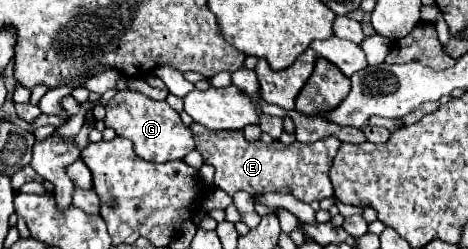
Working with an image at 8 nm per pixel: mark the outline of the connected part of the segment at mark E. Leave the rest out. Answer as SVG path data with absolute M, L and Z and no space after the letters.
M197 123L191 125L191 131L195 137L195 149L203 155L205 163L215 167L215 187L227 191L229 195L247 191L257 197L269 191L289 189L289 193L303 203L321 201L333 195L329 169L341 145L335 137L325 137L309 145L297 141L285 145L279 139L267 145L261 139L247 141L243 131L209 131Z

